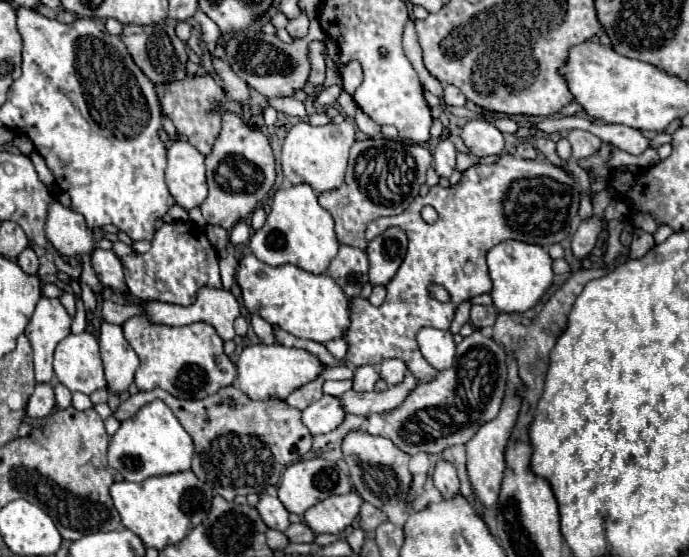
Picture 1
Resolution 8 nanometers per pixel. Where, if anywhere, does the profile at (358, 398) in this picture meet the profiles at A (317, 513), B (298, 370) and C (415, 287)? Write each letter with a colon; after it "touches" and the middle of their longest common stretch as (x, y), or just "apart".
A: apart
B: apart
C: touches (414, 375)

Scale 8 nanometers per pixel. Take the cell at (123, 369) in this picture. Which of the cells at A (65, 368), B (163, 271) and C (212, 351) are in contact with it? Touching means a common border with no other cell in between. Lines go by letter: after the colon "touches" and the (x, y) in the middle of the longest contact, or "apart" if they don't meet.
A: touches (102, 362)
B: apart
C: touches (133, 351)

